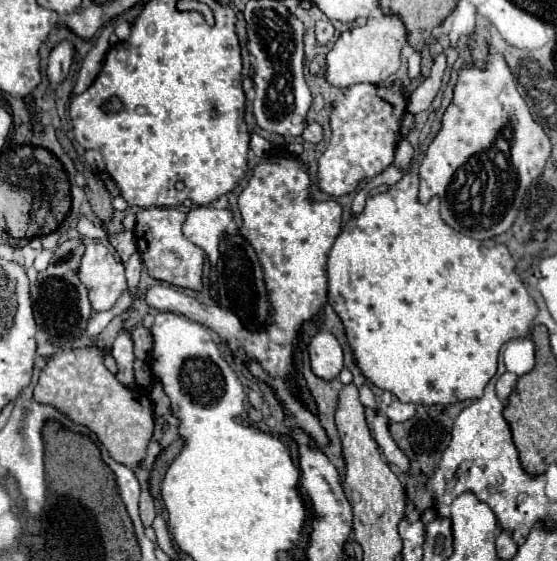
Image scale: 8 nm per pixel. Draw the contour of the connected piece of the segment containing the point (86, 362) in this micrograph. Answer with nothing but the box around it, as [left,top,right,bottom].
[34,345,152,493]

